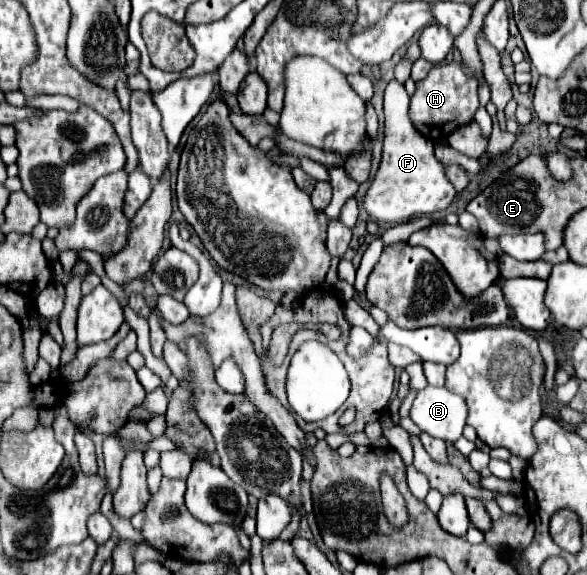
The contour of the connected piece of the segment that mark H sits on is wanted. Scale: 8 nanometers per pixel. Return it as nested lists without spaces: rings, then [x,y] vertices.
[[[451,62],[451,64],[439,64],[431,68],[429,76],[417,82],[409,112],[411,112],[411,122],[419,132],[423,132],[427,138],[437,138],[443,134],[443,128],[449,122],[453,122],[453,130],[457,126],[471,122],[477,108],[479,108],[477,80],[471,74],[467,74],[461,64]]]

